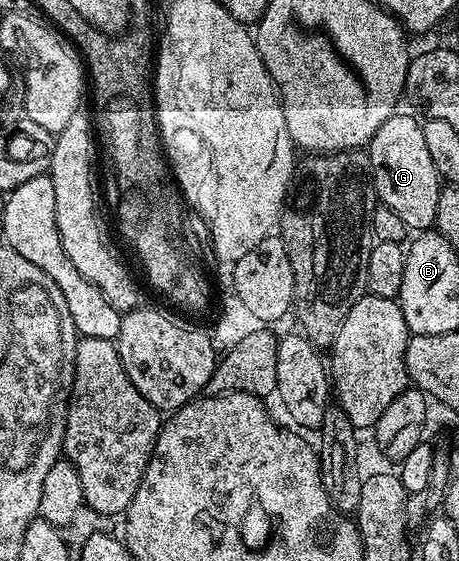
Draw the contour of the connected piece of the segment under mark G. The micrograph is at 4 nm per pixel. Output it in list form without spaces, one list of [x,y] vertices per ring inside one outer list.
[[[395,114],[386,118],[367,144],[368,160],[372,163],[372,184],[376,187],[379,203],[394,210],[410,230],[428,230],[435,225],[436,207],[442,181],[430,158],[422,123],[412,116]]]

